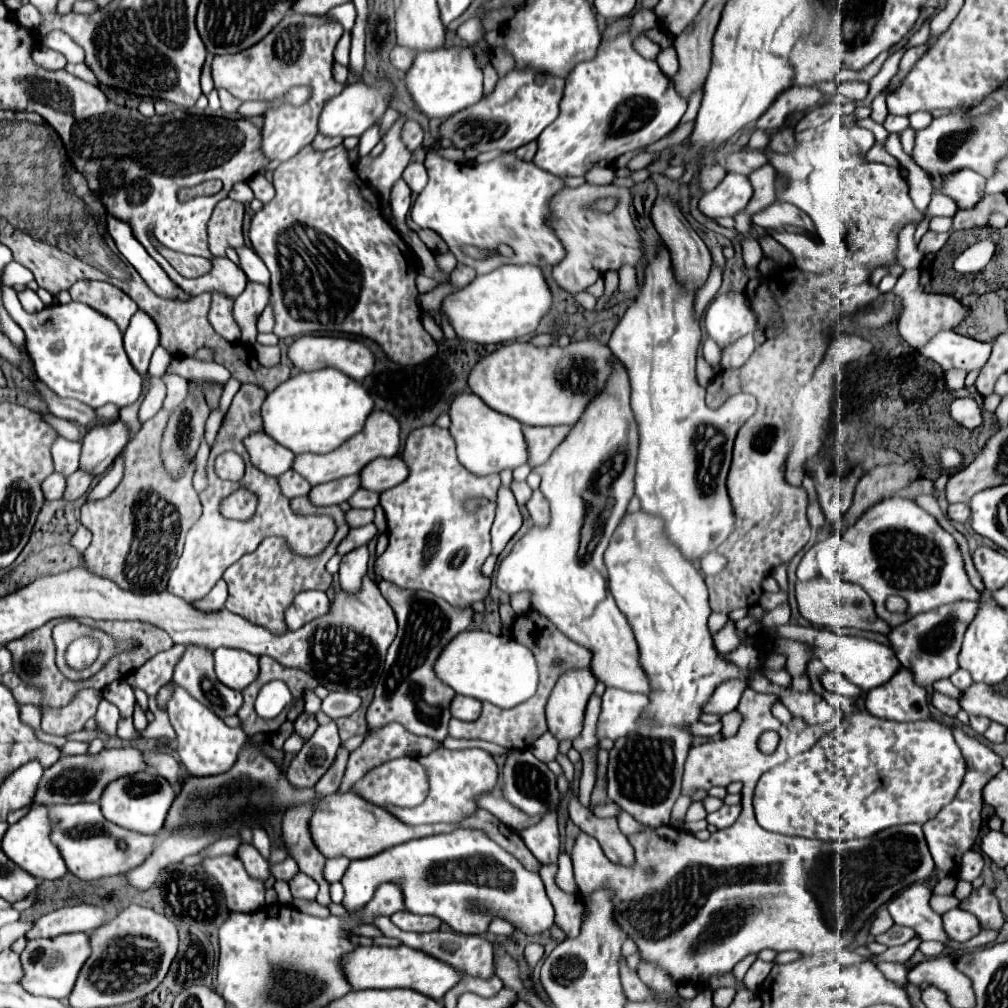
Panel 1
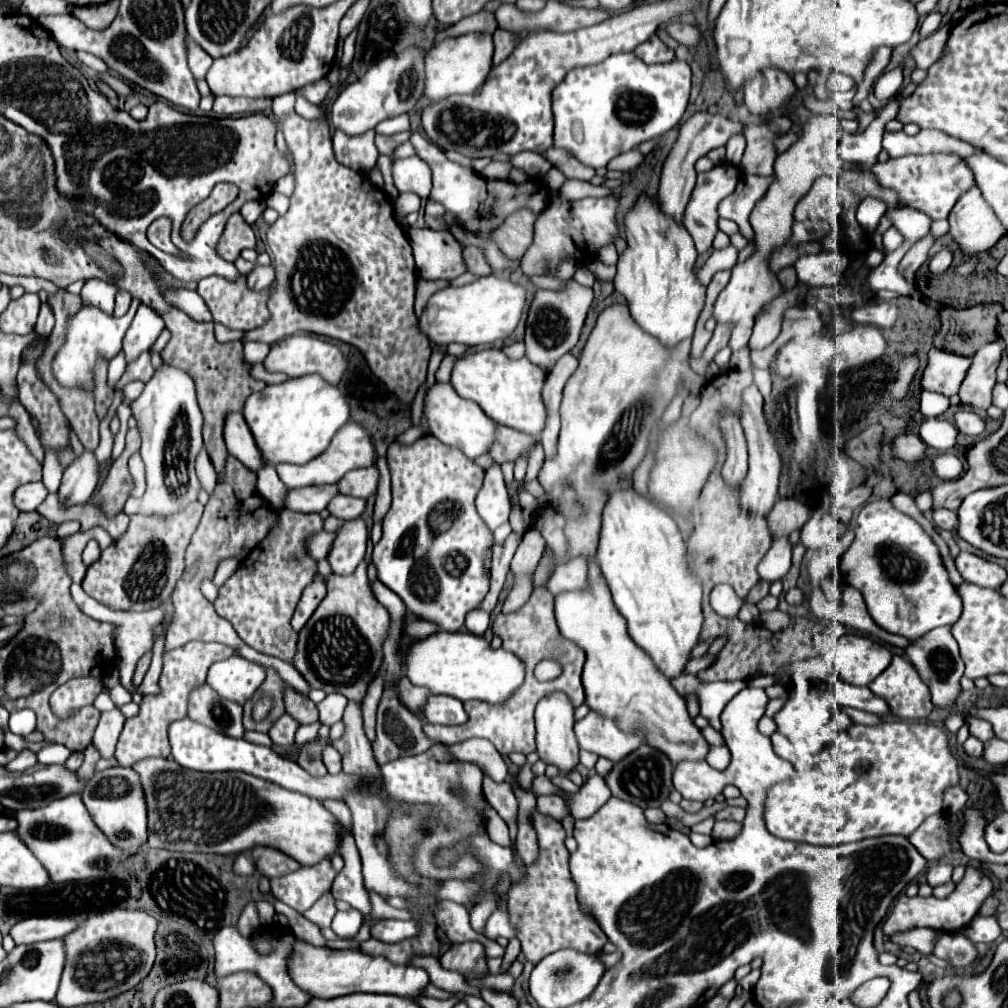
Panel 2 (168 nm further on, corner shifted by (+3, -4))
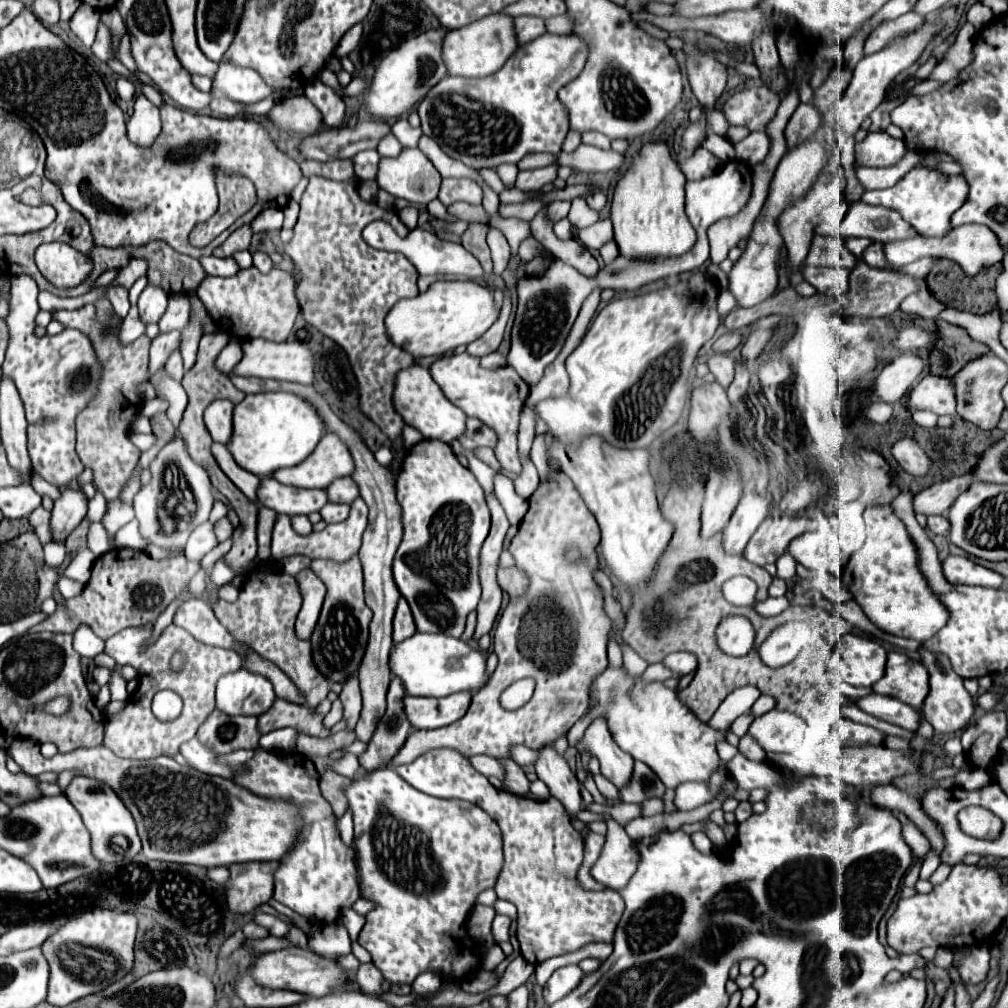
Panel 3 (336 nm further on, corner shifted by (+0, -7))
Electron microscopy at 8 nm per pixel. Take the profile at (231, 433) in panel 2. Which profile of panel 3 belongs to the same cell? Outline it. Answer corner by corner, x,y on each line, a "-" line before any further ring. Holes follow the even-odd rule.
219,399
205,411
205,423
213,441
227,445
233,437
233,403

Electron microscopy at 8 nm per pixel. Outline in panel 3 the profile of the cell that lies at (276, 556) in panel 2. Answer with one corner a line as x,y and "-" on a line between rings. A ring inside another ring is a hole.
255,565
253,571
247,573
239,597
235,603
227,603
223,599
217,599
213,611
217,615
217,619
235,635
235,639
251,645
251,649
261,655
267,661
273,661
277,667
281,667
281,671
285,671
291,681
297,685
297,689
305,695
307,705
309,707
317,707
319,701
323,701
329,693
329,683
319,675
319,671
315,671
315,665
311,663
311,645
309,641
303,641
297,637
295,633
295,617
301,609
301,593
299,593
299,583
293,575
287,575
279,565

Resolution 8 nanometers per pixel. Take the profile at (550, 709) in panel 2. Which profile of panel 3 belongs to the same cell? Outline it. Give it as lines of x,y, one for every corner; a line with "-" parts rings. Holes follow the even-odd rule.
553,743
539,749
539,759
535,761
535,773
541,781
547,783
551,795
567,807
567,813
571,817
581,809
579,781
571,771
565,755
557,753

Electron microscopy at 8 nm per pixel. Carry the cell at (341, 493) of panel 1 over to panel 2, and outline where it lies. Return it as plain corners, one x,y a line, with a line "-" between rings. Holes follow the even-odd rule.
334,484
294,488
294,490
288,490
284,498
284,508
292,508
296,512
322,512
336,494
338,494
338,488

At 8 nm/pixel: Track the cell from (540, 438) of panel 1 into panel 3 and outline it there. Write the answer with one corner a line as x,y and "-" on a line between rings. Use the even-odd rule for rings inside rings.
469,419
467,421
467,435
463,435
463,439
459,439
459,441
463,443
463,447
471,447
471,449
477,449
477,447
495,449
497,433
491,427
487,427
483,421

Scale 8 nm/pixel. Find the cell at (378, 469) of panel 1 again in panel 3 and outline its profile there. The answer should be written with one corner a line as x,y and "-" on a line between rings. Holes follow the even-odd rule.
341,477
341,479
335,479
331,487
327,487
327,493
329,493
329,501
353,503
359,497
359,485
351,477

